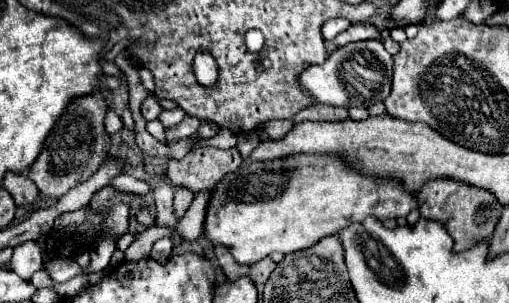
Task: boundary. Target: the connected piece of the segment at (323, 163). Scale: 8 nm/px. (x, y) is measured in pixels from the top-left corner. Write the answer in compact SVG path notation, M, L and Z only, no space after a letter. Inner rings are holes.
M288 156L268 162L246 162L238 172L226 174L214 188L206 206L204 220L204 238L214 246L222 244L230 250L230 254L240 264L254 264L272 252L290 254L296 250L304 250L314 246L320 238L336 234L340 228L346 228L352 222L362 222L366 216L374 216L378 220L408 216L408 212L416 206L416 200L410 192L406 192L400 182L366 178L350 170L336 156Z

